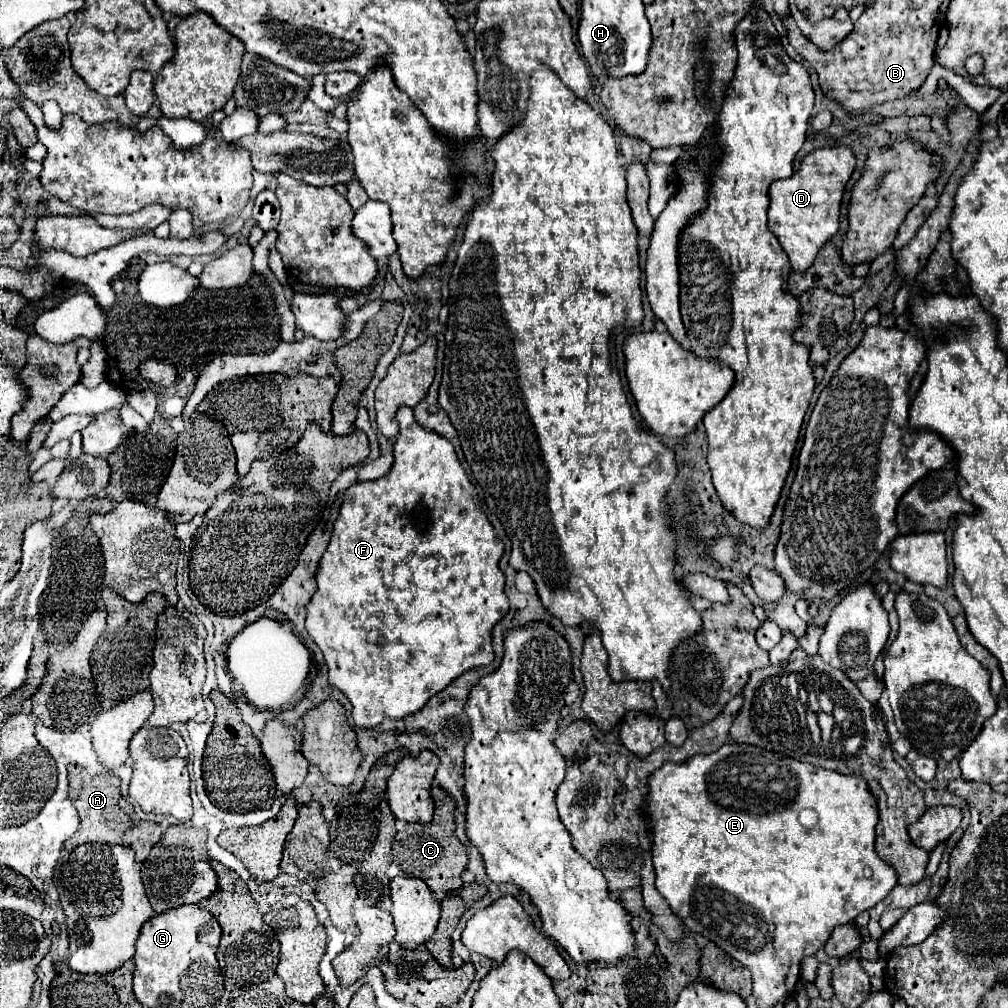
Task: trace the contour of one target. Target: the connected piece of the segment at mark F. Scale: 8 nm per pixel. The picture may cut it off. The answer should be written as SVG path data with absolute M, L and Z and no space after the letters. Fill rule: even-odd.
M401 408L397 412L397 424L401 426L399 436L395 438L395 464L383 478L375 482L357 482L345 492L345 500L341 504L339 518L335 520L335 530L329 542L327 552L321 558L319 570L317 570L317 592L307 604L307 632L315 640L315 644L323 650L327 668L329 668L329 684L339 688L349 702L353 704L353 720L359 728L375 728L385 718L403 718L409 714L415 714L421 710L427 700L445 690L455 678L459 678L463 672L487 666L493 662L493 648L491 648L491 630L493 626L509 612L509 600L503 592L505 588L505 576L499 570L499 560L503 556L503 542L495 534L489 518L483 514L479 496L475 492L475 486L469 482L455 450L449 440L439 436L437 432L429 432L417 424L413 418L411 408ZM417 514L425 514L427 518L417 518Z

